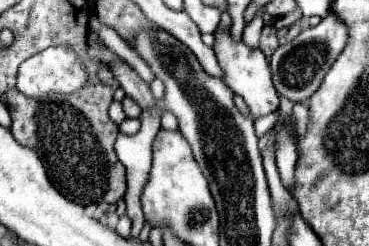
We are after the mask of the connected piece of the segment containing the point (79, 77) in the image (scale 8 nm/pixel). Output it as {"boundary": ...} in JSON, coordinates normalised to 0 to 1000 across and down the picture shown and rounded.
{"boundary":[[[144,187],[84,228],[51,268],[46,301],[46,366],[73,398],[117,398],[127,382],[198,382],[230,350],[236,350],[230,260],[214,244],[209,220],[198,220],[192,187]]]}

